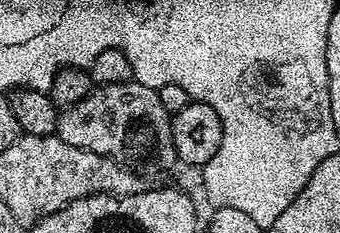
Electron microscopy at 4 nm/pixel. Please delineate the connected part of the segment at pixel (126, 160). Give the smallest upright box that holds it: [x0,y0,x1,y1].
[54,82,178,174]

